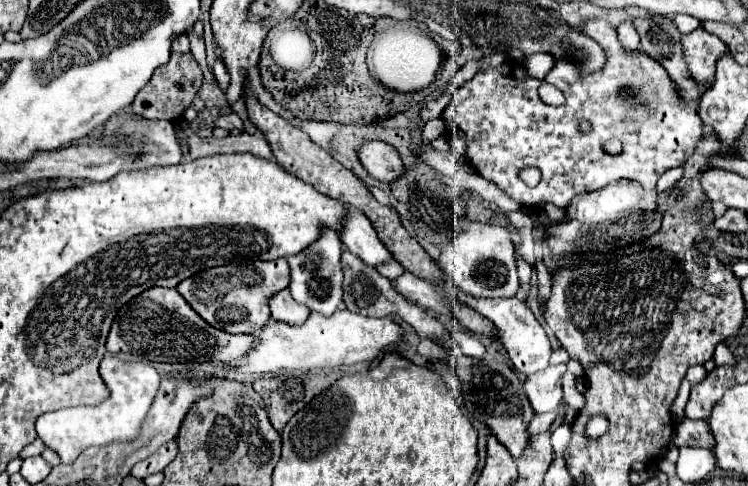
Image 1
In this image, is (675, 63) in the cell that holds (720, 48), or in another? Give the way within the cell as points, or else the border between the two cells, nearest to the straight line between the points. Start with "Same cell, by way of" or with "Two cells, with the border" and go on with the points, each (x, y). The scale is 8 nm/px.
Two cells, with the border (682, 35), (684, 55), (686, 57), (688, 69), (690, 70), (693, 80), (695, 80), (695, 82), (702, 87)

